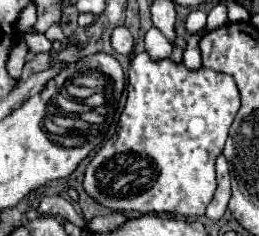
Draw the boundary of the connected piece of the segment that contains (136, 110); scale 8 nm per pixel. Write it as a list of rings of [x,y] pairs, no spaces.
[[[147,52],[137,54],[129,66],[127,104],[119,118],[117,138],[109,146],[103,146],[89,162],[83,188],[111,210],[201,218],[215,194],[215,158],[223,152],[225,136],[237,110],[239,90],[231,76],[207,68],[191,72],[169,58],[155,62]]]

